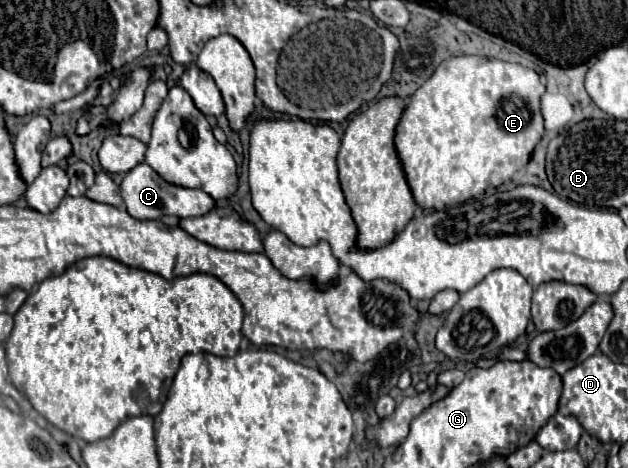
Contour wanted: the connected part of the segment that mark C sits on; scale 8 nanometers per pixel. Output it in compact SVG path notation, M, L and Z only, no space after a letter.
M140 163L126 173L120 185L120 195L134 219L160 219L162 215L176 215L184 219L204 215L206 211L210 211L210 207L214 207L214 199L210 199L210 195L200 189L188 189L164 181L148 163Z

